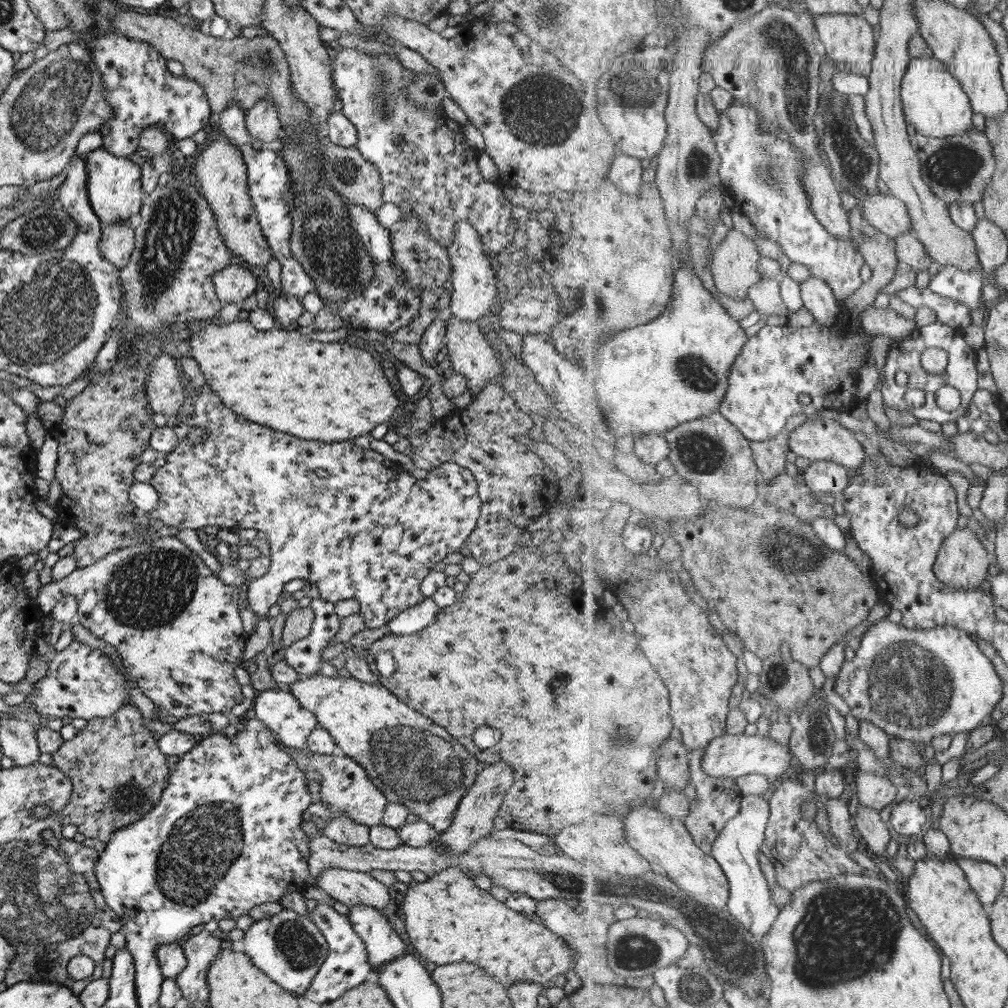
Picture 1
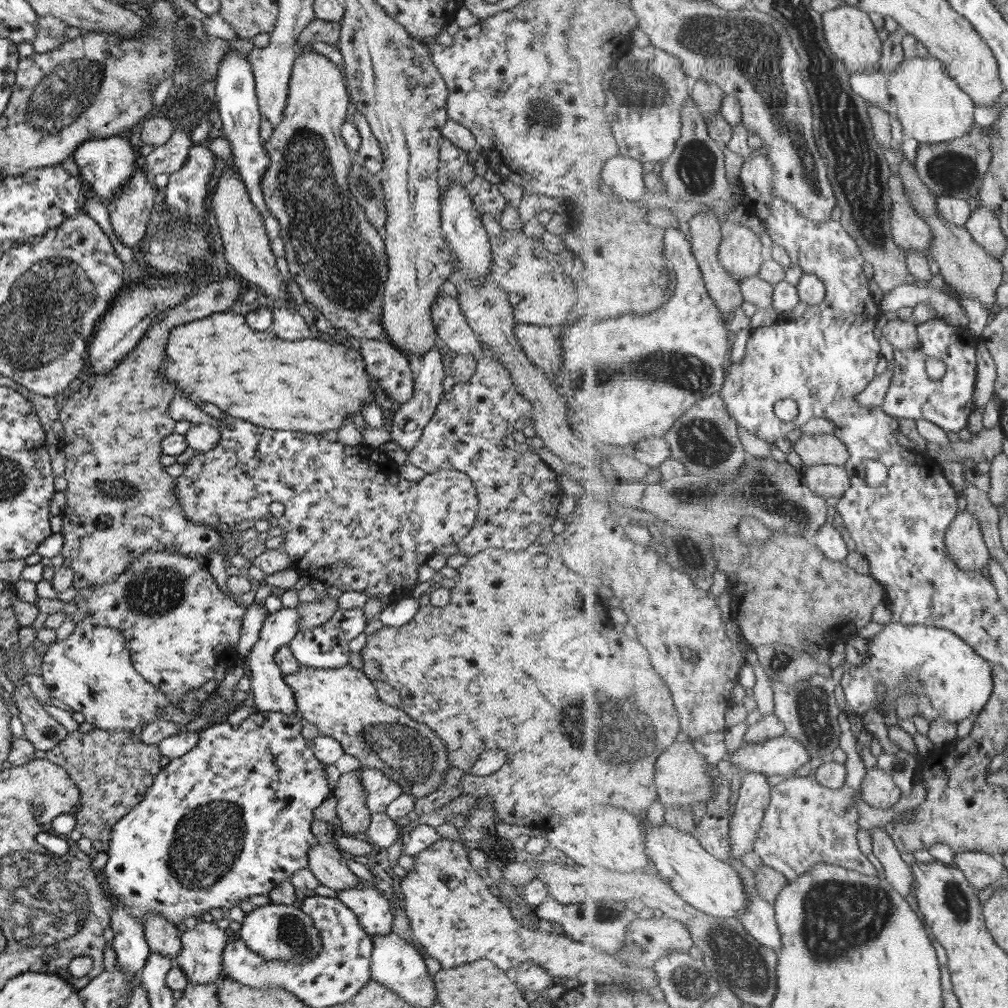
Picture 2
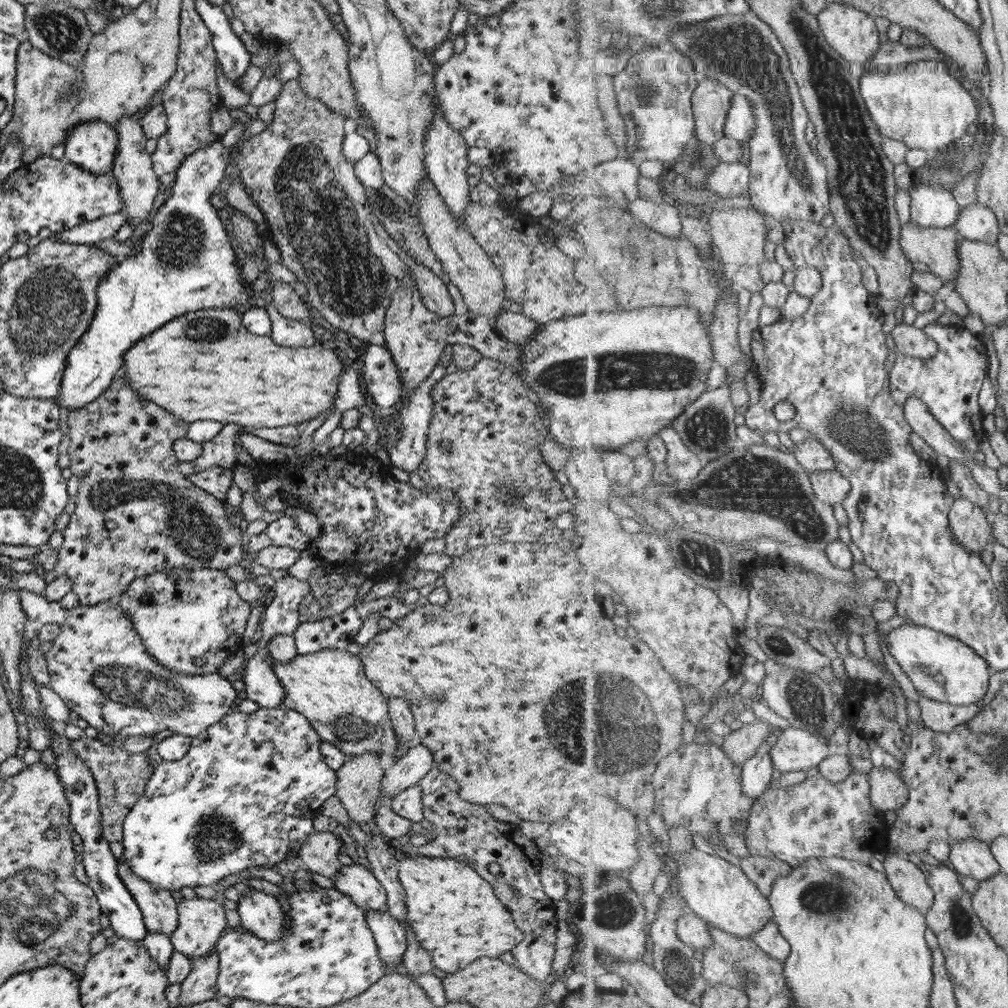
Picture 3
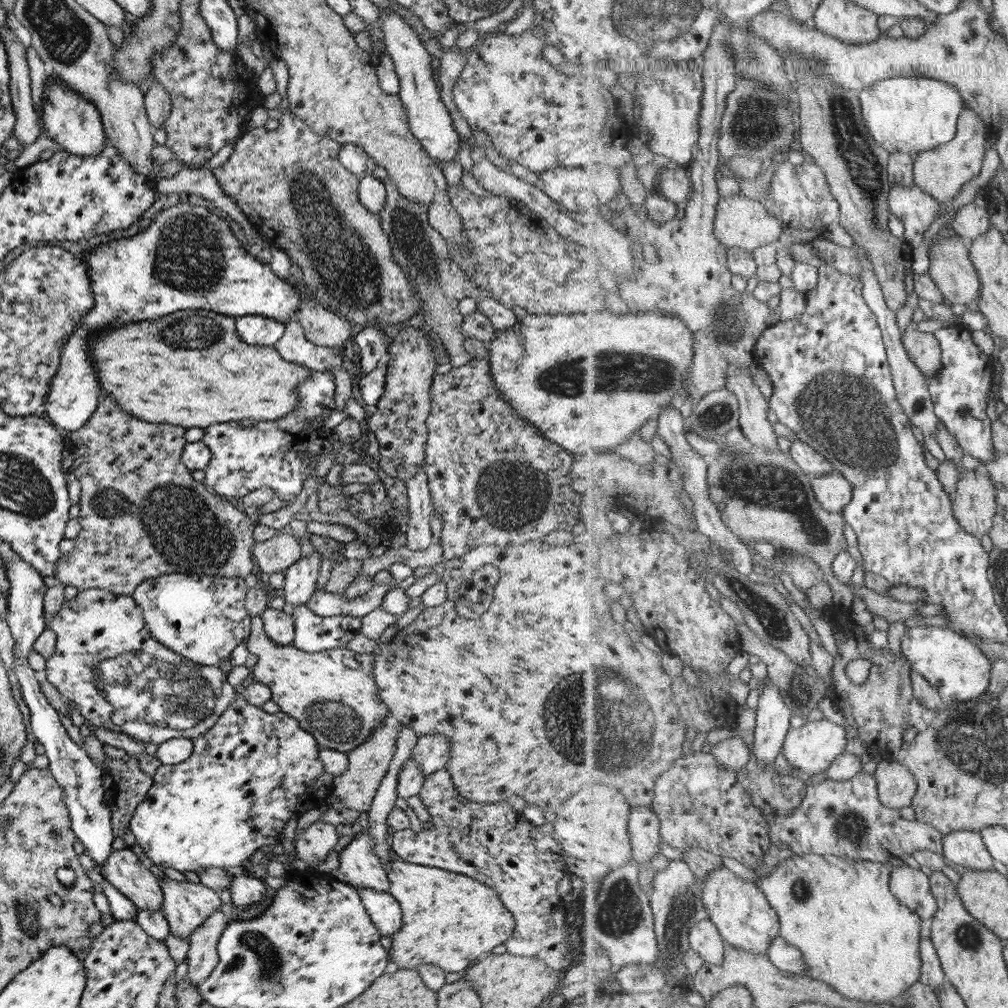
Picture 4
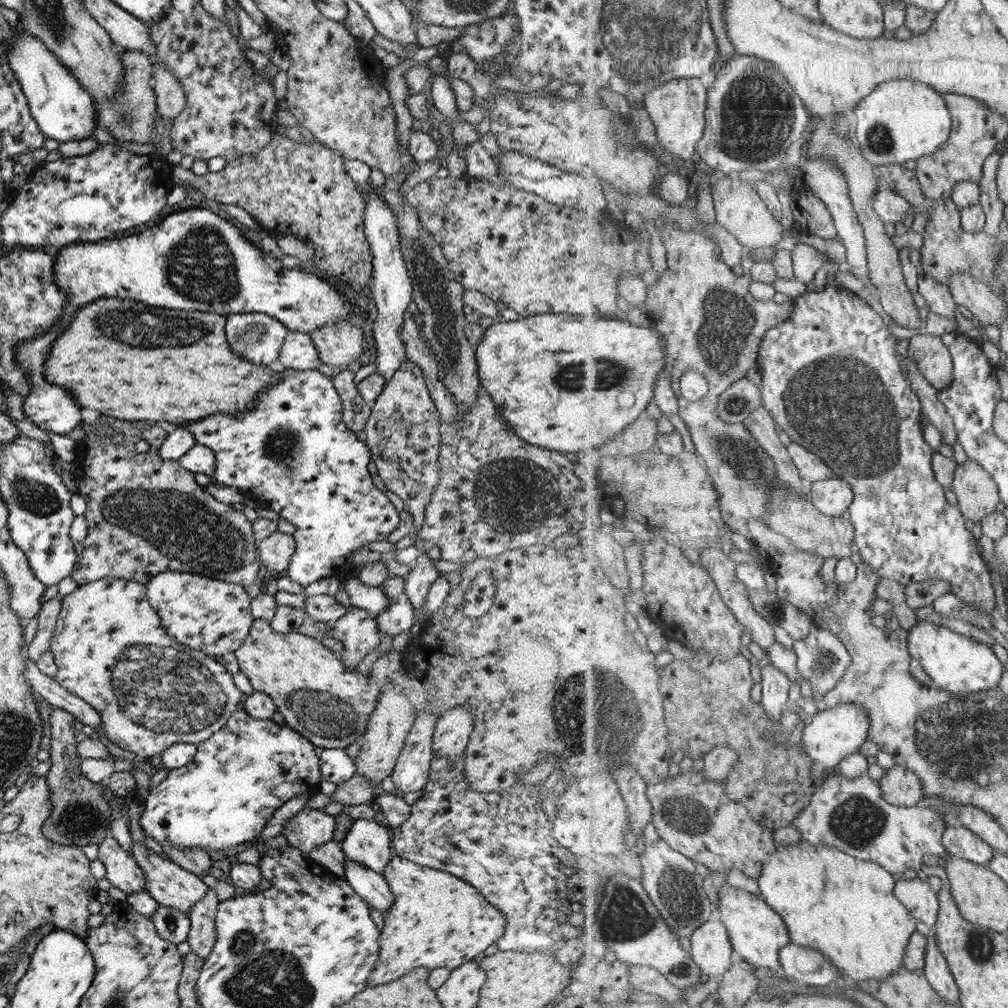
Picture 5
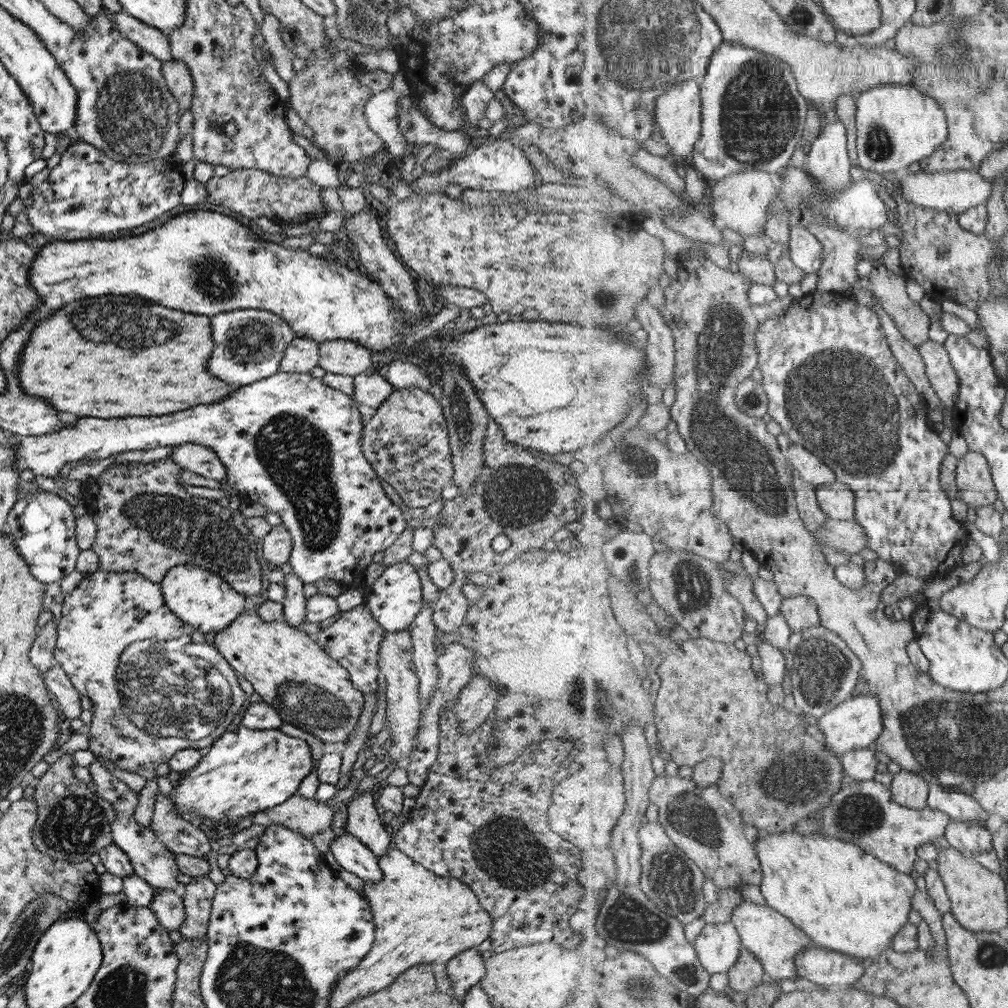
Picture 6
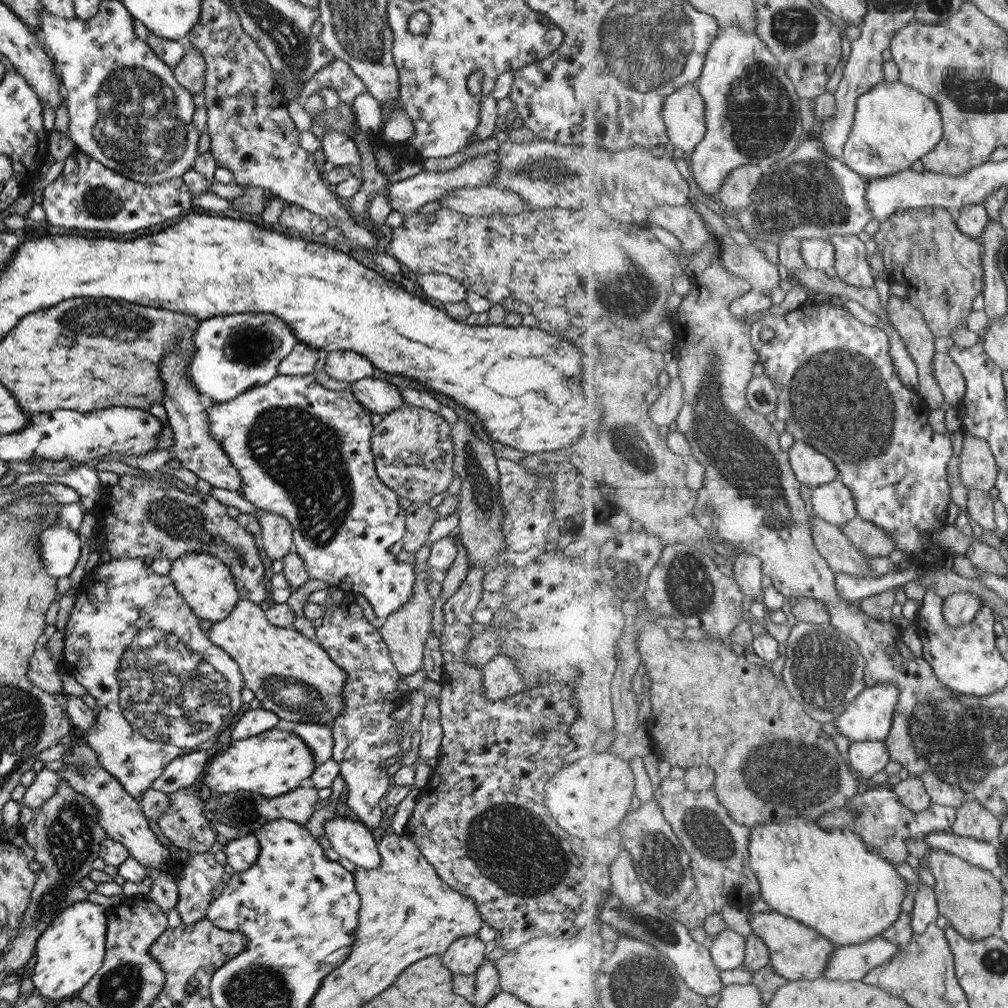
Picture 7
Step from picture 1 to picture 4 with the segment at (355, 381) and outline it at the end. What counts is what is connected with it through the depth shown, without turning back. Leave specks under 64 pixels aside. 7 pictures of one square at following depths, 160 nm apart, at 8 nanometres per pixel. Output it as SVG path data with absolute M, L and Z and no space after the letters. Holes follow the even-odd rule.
M187 309L169 313L159 318L159 320L143 320L143 322L133 322L133 324L125 324L125 326L115 326L115 328L111 328L107 332L101 332L101 334L93 336L91 342L89 342L89 356L91 356L93 364L95 364L97 380L99 380L99 387L101 387L101 396L111 397L123 412L131 416L136 416L139 420L161 422L185 428L204 429L210 424L215 423L247 419L268 421L284 417L290 410L296 409L297 395L295 395L294 388L311 370L300 364L283 360L272 346L253 346L253 344L247 346L247 343L240 340L240 337L236 333L234 320L235 317L223 316L211 311Z

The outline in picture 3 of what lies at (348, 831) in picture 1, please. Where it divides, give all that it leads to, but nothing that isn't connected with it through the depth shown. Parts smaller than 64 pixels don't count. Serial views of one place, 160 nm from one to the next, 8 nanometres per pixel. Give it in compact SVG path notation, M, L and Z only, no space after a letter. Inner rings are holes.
M377 753L352 755L335 771L334 795L341 801L348 817L363 828L368 828L374 816L374 802L380 794L380 780L384 770L379 765Z

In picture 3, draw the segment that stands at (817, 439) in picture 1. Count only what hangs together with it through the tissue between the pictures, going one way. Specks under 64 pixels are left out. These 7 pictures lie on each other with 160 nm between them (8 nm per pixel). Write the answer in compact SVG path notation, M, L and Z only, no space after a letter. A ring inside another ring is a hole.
M809 437L802 443L793 446L792 451L797 460L804 465L805 470L810 473L813 471L827 471L836 468L836 459L832 452L815 437Z

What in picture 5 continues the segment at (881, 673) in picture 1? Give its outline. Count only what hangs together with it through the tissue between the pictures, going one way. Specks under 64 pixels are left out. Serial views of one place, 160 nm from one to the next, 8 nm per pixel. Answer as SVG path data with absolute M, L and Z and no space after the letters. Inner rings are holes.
M917 622L908 632L908 647L912 658L923 666L937 688L952 693L978 693L1002 686L1006 671L991 645L957 634L947 626Z

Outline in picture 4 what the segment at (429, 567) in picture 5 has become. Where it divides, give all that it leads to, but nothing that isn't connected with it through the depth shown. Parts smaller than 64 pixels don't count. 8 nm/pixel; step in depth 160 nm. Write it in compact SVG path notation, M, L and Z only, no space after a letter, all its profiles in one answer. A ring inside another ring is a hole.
M418 468L414 475L405 480L408 516L407 530L405 532L407 542L405 546L409 550L423 550L431 542L431 530L429 529L429 518L432 512L430 504L430 492L426 483L424 469Z

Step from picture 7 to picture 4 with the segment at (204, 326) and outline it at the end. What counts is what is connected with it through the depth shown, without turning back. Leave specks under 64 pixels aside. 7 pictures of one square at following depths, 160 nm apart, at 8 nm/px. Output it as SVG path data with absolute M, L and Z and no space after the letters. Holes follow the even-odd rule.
M257 315L236 317L234 327L240 340L257 346L272 346L284 331L283 323Z

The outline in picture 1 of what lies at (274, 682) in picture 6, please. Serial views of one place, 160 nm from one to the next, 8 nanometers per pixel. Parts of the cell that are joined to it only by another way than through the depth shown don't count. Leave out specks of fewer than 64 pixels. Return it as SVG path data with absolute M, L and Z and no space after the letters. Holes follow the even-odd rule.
M349 675L298 678L286 688L303 708L314 714L317 726L329 733L333 743L363 767L373 786L385 795L387 802L404 804L409 813L419 815L419 820L430 824L438 833L449 826L459 799L473 784L477 774L477 760L453 736L401 702L382 685L361 682Z

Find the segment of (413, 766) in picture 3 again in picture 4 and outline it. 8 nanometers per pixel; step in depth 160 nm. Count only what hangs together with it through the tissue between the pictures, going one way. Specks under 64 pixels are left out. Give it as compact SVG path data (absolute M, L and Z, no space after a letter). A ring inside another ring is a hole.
M445 736L419 737L413 745L411 758L422 766L422 773L443 769L450 757L450 743Z

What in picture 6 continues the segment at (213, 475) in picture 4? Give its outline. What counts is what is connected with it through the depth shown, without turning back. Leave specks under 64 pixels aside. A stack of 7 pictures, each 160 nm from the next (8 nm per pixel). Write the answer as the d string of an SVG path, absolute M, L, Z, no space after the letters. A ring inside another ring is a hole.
M279 372L271 376L265 377L257 382L237 387L235 392L231 392L224 400L209 404L200 404L193 408L188 408L185 412L172 412L168 415L146 416L146 417L123 417L103 420L101 418L83 417L77 418L73 425L60 428L52 433L45 433L39 436L23 436L17 437L17 445L15 446L14 466L16 472L21 470L29 470L34 476L45 476L45 478L53 478L59 474L64 464L69 462L77 462L81 458L99 459L119 453L131 453L138 450L152 449L157 446L173 446L183 443L199 443L201 446L209 447L217 458L224 464L225 478L222 482L223 486L229 490L237 491L239 496L255 504L265 506L268 512L275 512L281 519L283 526L288 530L292 540L292 547L288 556L288 562L285 569L293 571L305 584L311 584L316 580L327 579L337 580L343 584L344 589L353 589L356 583L360 583L363 578L363 571L370 563L371 557L375 552L385 550L400 535L400 532L406 526L404 514L397 505L391 503L385 495L378 476L369 464L369 461L363 456L360 449L360 438L362 437L361 418L359 411L353 405L351 398L345 394L341 394L338 390L327 386L321 382L320 378L312 378L308 372Z

